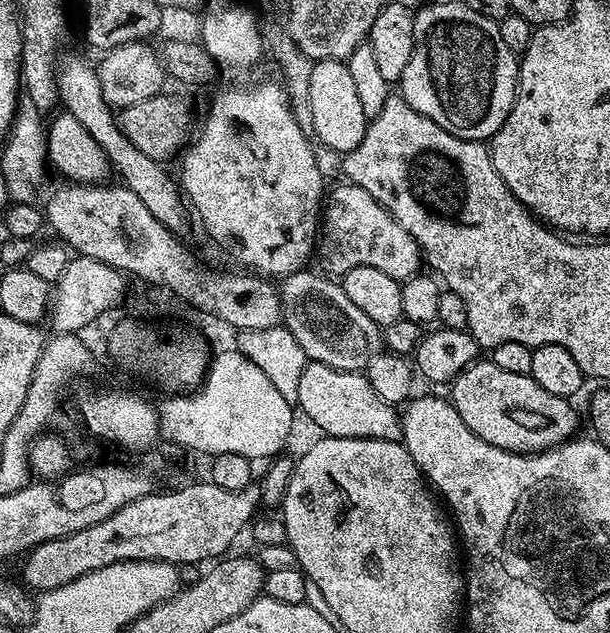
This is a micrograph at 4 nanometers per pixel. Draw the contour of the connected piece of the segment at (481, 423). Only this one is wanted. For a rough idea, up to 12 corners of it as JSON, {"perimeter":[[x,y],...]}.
{"perimeter":[[476,360],[450,383],[485,444],[538,454],[576,437],[572,403]]}

